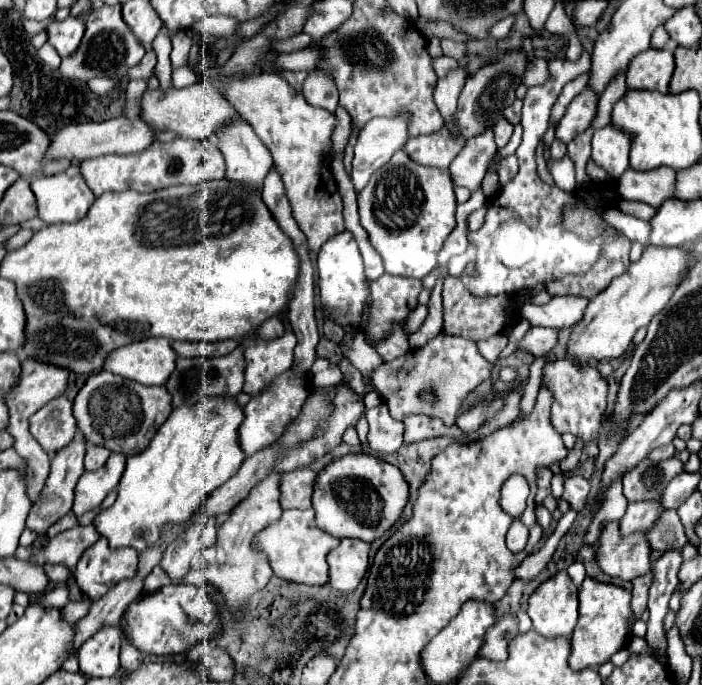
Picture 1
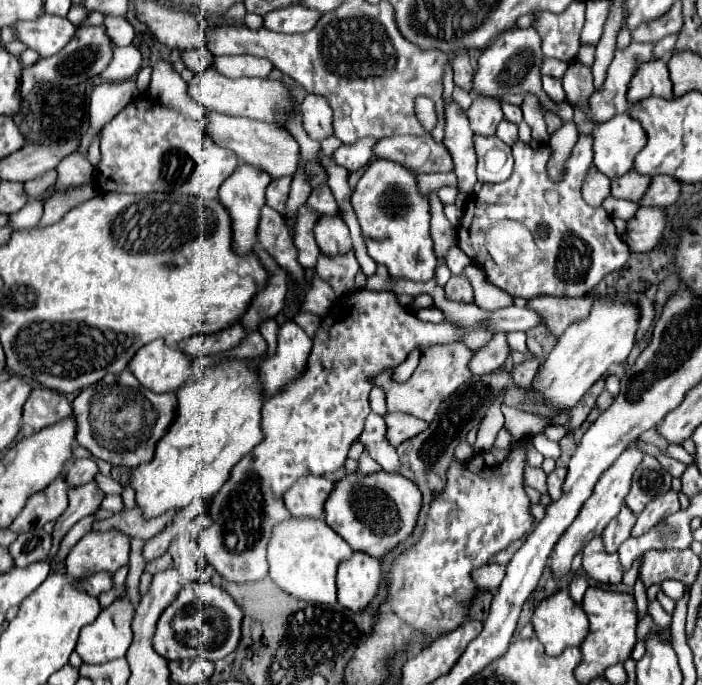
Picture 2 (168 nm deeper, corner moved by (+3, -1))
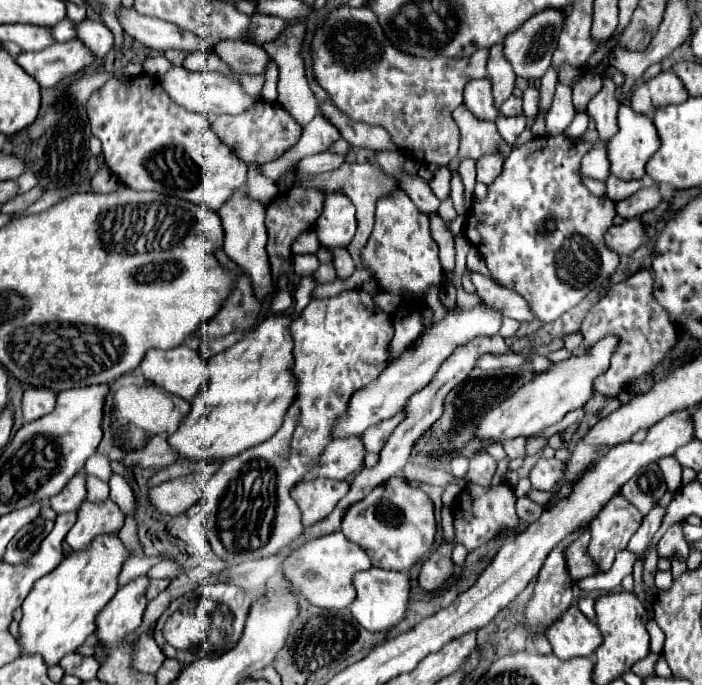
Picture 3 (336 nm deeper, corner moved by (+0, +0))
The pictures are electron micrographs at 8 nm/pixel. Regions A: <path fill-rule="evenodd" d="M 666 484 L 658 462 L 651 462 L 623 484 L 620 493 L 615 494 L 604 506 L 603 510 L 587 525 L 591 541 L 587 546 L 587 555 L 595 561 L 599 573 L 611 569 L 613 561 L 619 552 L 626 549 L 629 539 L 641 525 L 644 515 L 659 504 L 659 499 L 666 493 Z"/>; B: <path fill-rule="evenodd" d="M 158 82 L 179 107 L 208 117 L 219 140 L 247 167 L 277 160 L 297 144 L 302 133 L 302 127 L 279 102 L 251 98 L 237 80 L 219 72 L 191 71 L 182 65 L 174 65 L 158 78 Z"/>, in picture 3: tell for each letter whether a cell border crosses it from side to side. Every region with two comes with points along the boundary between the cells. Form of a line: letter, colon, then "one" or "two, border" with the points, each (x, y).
A: two, border (620, 493), (632, 503), (644, 514)
B: two, border (255, 98), (240, 113), (220, 114), (210, 119)

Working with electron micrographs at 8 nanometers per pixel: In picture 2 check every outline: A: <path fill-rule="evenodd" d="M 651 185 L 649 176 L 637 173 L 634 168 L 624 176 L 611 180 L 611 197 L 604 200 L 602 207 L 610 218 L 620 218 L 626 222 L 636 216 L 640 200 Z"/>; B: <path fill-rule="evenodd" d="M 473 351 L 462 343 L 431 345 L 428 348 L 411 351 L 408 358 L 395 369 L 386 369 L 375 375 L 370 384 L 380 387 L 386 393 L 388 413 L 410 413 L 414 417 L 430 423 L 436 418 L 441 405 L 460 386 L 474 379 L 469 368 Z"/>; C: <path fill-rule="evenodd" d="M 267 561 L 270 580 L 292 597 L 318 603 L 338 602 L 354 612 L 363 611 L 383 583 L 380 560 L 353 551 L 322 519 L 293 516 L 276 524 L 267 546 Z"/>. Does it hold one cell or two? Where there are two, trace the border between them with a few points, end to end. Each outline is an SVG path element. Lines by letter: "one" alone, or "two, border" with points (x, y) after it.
A: two, border (611, 196), (625, 199), (638, 202)
B: two, border (421, 349), (417, 367), (405, 380), (396, 380), (392, 376), (393, 370)
C: two, border (353, 551), (336, 568), (334, 583), (337, 601)

